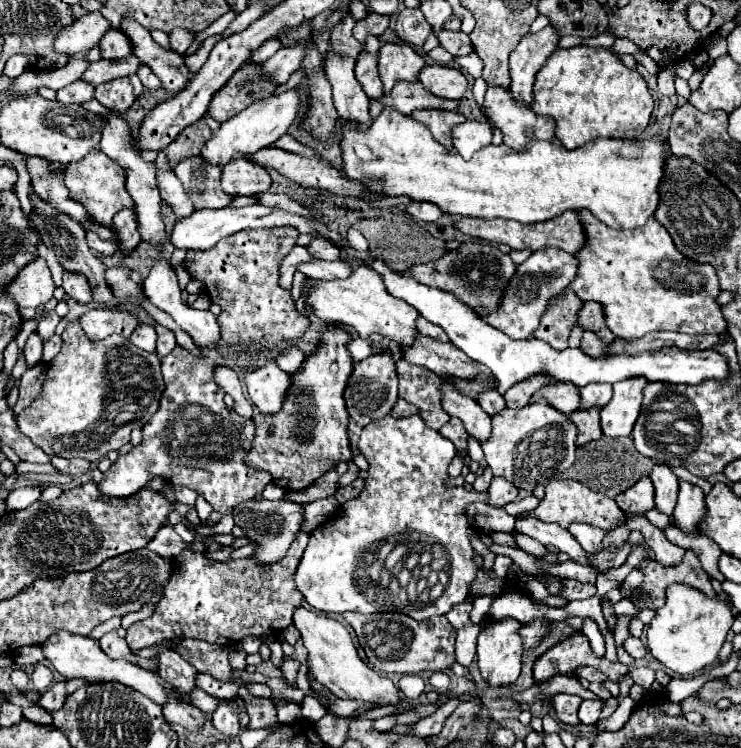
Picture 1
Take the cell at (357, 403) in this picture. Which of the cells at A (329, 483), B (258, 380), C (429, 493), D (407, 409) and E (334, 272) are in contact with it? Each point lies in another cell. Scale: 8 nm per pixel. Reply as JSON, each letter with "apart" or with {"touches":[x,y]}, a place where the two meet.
{"A":"apart","B":"apart","C":{"touches":[375,419]},"D":{"touches":[394,405]},"E":"apart"}

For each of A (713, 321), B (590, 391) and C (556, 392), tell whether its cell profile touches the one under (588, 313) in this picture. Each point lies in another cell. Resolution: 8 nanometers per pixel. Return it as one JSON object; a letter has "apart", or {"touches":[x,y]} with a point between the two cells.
{"A":{"touches":[603,315]},"B":"apart","C":"apart"}

